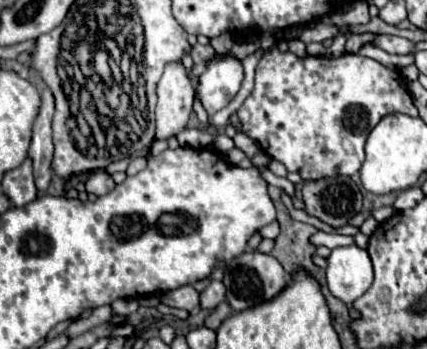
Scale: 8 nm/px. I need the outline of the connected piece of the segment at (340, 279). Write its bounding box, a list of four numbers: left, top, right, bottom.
[326,244,374,306]

